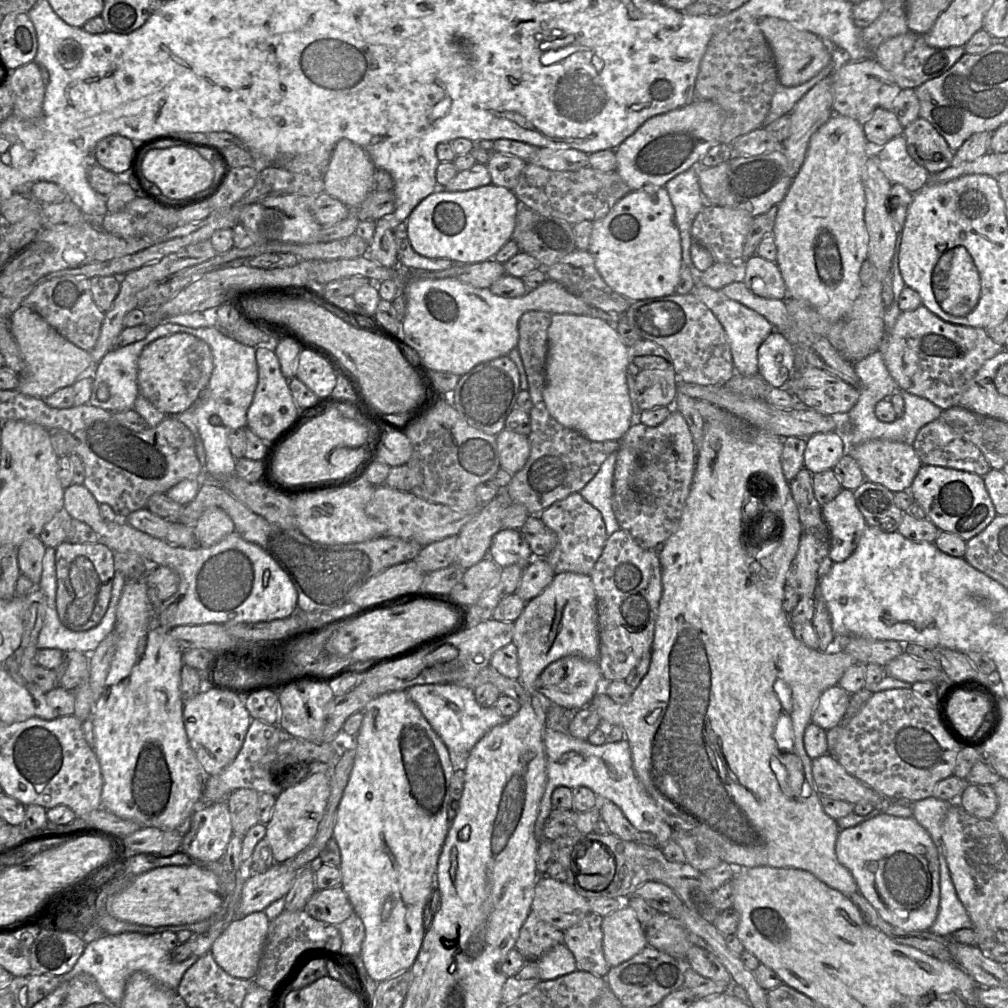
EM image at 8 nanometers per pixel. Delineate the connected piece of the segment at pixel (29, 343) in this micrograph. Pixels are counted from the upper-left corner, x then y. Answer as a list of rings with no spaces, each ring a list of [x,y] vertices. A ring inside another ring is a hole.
[[[21,305],[10,316],[9,329],[25,360],[24,371],[18,375],[18,390],[26,396],[46,399],[61,388],[73,386],[80,377],[94,368],[90,352],[68,341],[26,306]]]

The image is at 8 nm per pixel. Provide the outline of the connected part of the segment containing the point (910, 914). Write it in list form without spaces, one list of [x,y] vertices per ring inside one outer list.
[[[880,812],[854,827],[839,831],[835,852],[856,881],[858,891],[892,926],[926,931],[934,924],[940,905],[940,863],[931,836],[912,817]]]

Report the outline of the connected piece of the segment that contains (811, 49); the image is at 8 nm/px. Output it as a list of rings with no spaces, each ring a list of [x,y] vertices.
[[[775,17],[762,18],[758,25],[772,51],[779,83],[785,87],[808,82],[833,62],[833,52],[829,45],[810,32],[797,30],[788,22]]]

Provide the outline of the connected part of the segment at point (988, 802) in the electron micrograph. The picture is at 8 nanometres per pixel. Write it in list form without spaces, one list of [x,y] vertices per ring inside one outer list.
[[[968,783],[956,801],[969,814],[980,819],[991,819],[998,808],[993,785]]]

